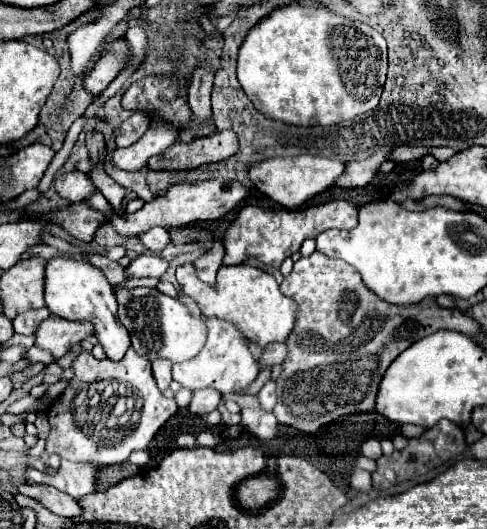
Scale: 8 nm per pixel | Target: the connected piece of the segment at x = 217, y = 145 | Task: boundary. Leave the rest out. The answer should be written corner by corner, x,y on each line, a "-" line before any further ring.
222,130
206,138
192,140
184,144
178,140
168,148
168,152
154,156
148,160
148,168
152,170
190,170
204,164
220,162
238,152
238,138
232,130

